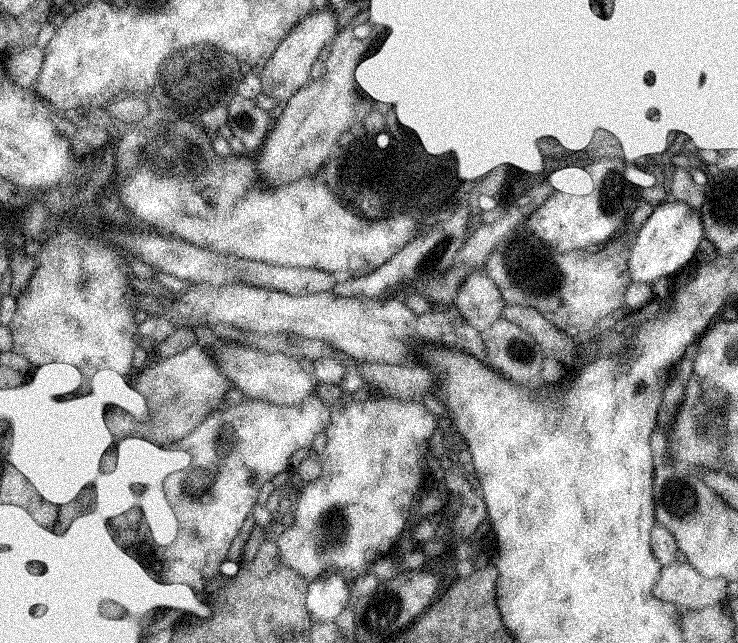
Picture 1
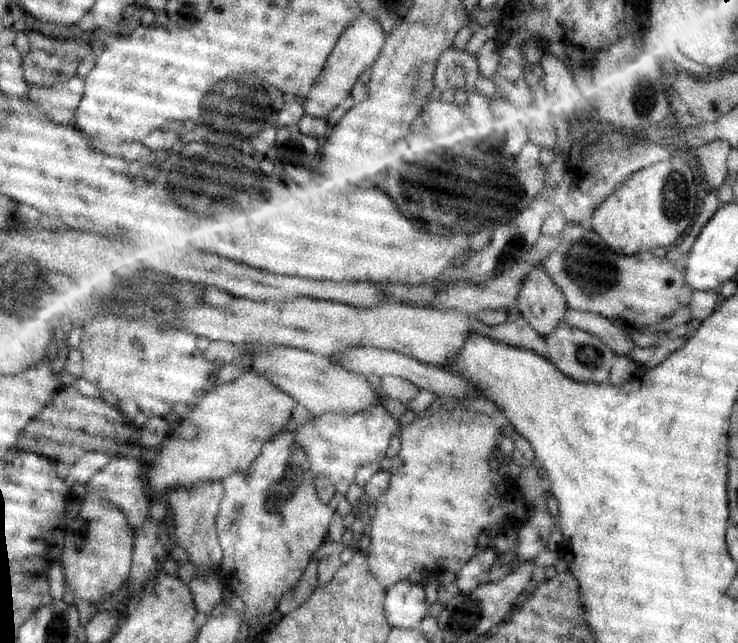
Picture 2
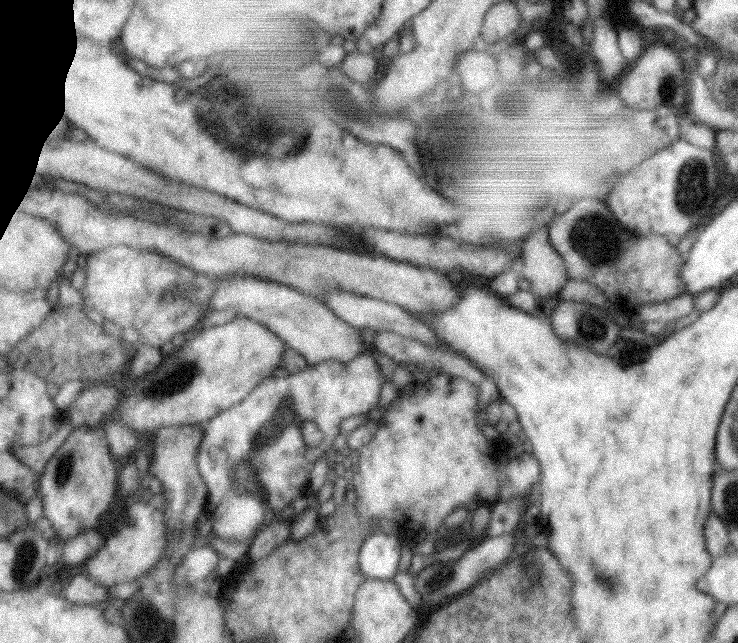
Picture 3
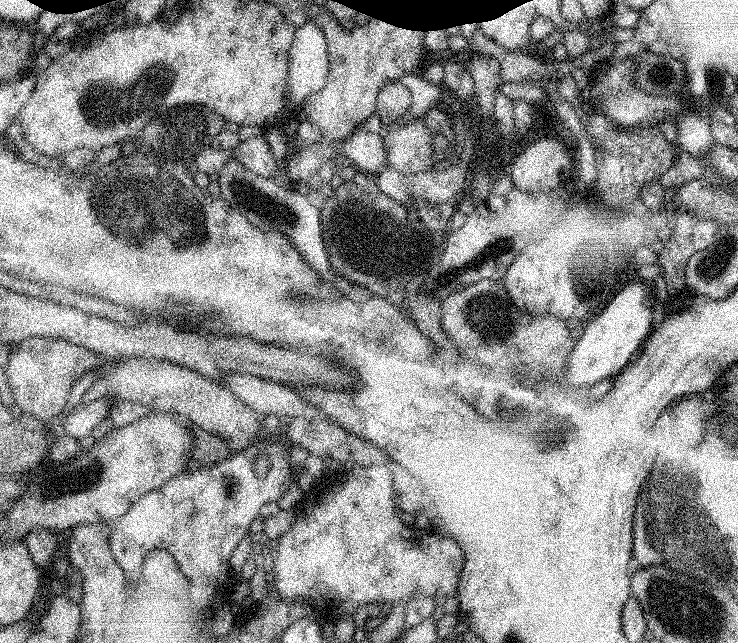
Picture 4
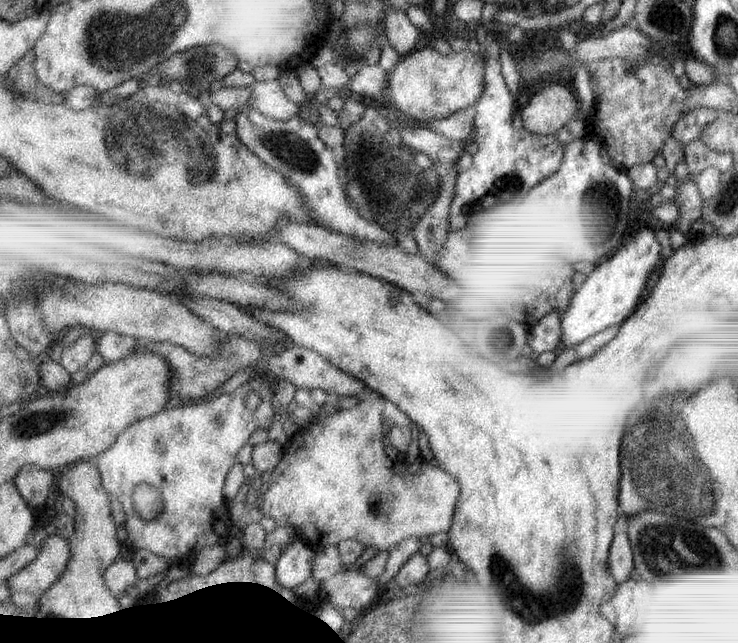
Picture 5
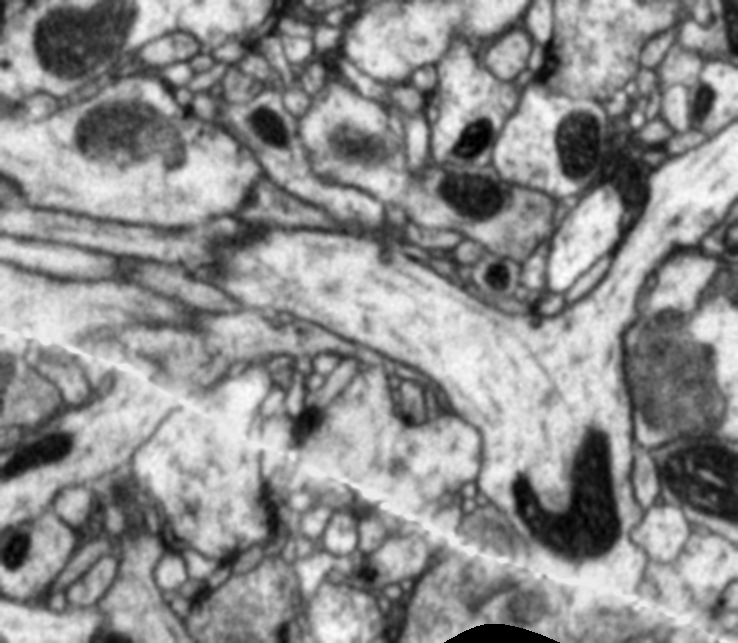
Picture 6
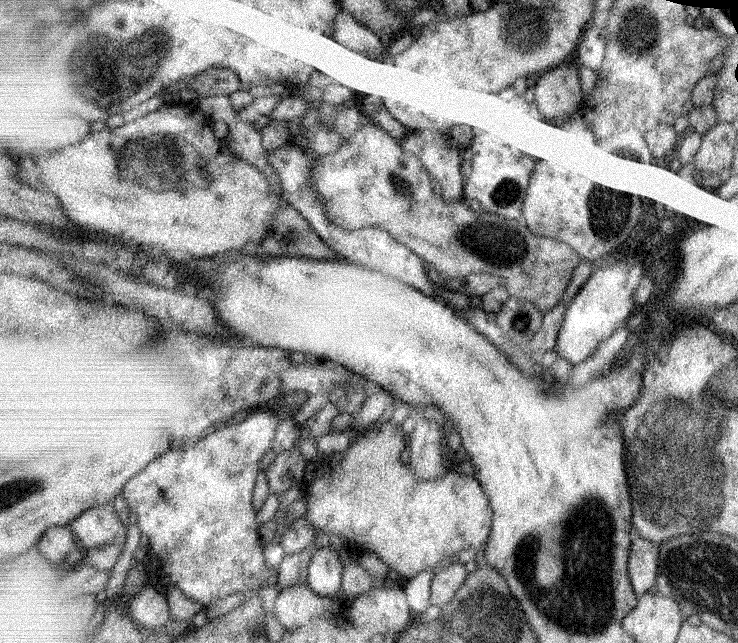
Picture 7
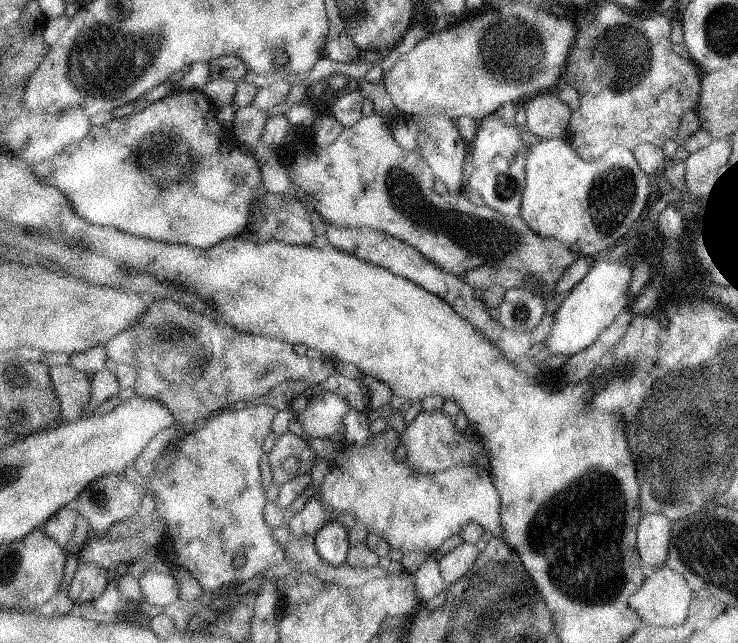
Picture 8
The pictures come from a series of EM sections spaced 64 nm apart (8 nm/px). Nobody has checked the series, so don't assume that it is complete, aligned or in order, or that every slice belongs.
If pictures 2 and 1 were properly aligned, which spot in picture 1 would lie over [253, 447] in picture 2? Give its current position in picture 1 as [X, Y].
[181, 427]

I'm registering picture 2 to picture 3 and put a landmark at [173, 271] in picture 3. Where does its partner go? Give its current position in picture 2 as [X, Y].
[169, 339]

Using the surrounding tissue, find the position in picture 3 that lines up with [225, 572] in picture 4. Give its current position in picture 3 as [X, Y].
[306, 482]

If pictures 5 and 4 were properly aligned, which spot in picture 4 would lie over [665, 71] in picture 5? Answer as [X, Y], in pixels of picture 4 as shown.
[652, 129]

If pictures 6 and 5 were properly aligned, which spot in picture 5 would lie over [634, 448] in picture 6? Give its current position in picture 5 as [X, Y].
[612, 523]

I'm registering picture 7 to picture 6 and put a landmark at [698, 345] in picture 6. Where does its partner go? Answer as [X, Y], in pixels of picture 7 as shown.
[705, 438]

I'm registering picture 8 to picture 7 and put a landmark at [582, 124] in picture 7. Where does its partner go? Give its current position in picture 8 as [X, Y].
[574, 142]

